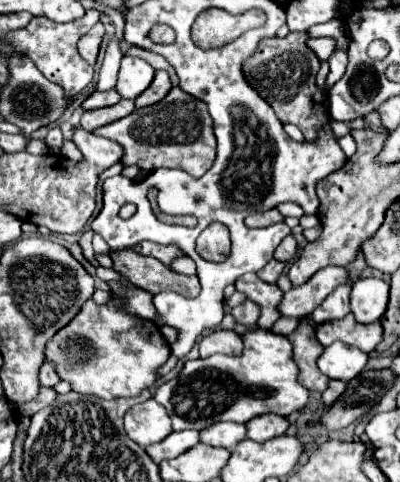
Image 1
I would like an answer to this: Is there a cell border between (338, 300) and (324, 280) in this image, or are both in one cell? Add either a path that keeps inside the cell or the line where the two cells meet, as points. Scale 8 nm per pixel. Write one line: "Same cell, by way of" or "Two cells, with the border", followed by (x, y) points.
Two cells, with the border (310, 318), (312, 312), (318, 306), (320, 306), (320, 304), (322, 304), (322, 302), (336, 288), (338, 288), (338, 286), (351, 285)

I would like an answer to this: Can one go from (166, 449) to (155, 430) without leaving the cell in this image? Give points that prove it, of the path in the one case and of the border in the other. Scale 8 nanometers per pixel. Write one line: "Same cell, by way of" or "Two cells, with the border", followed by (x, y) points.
Two cells, with the border (145, 449), (147, 447), (150, 447), (151, 445), (157, 444), (158, 442), (162, 442), (162, 440), (165, 440), (173, 431)

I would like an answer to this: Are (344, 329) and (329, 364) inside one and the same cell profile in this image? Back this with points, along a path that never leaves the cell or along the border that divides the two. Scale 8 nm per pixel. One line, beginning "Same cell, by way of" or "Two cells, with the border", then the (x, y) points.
Two cells, with the border (325, 347), (331, 346), (334, 342), (343, 342), (348, 346), (355, 346), (356, 348), (362, 350), (362, 352), (369, 354)

